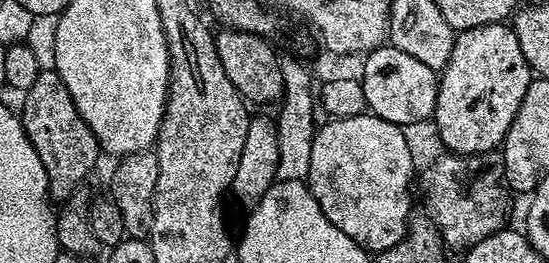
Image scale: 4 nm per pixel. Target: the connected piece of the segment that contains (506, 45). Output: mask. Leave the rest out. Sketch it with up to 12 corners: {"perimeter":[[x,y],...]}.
{"perimeter":[[509,25],[461,31],[432,126],[451,154],[506,139],[532,71]]}

